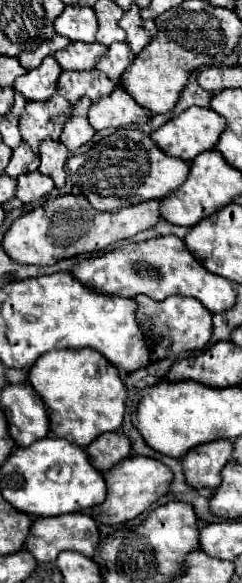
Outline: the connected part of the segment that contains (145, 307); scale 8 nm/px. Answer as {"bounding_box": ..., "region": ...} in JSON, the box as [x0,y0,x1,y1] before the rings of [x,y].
{"bounding_box":[136,295,212,359],"region":[[[138,295],[136,301],[140,303],[138,313],[136,313],[138,323],[146,329],[148,335],[152,331],[160,341],[164,341],[164,347],[154,347],[154,355],[158,359],[164,359],[168,355],[178,355],[182,351],[186,353],[198,351],[206,347],[206,343],[210,341],[212,313],[200,301],[194,301],[190,297],[168,297],[164,301],[154,301],[146,295]]]}

